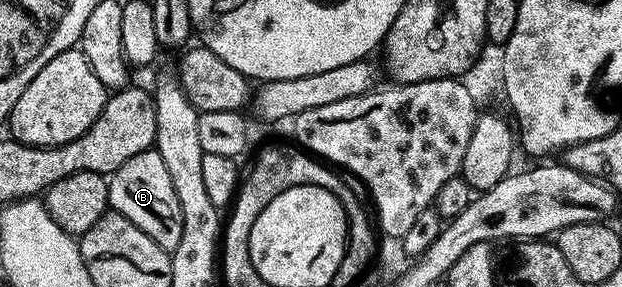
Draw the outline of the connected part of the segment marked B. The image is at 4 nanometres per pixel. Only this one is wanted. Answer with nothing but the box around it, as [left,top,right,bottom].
[107,150,183,252]

